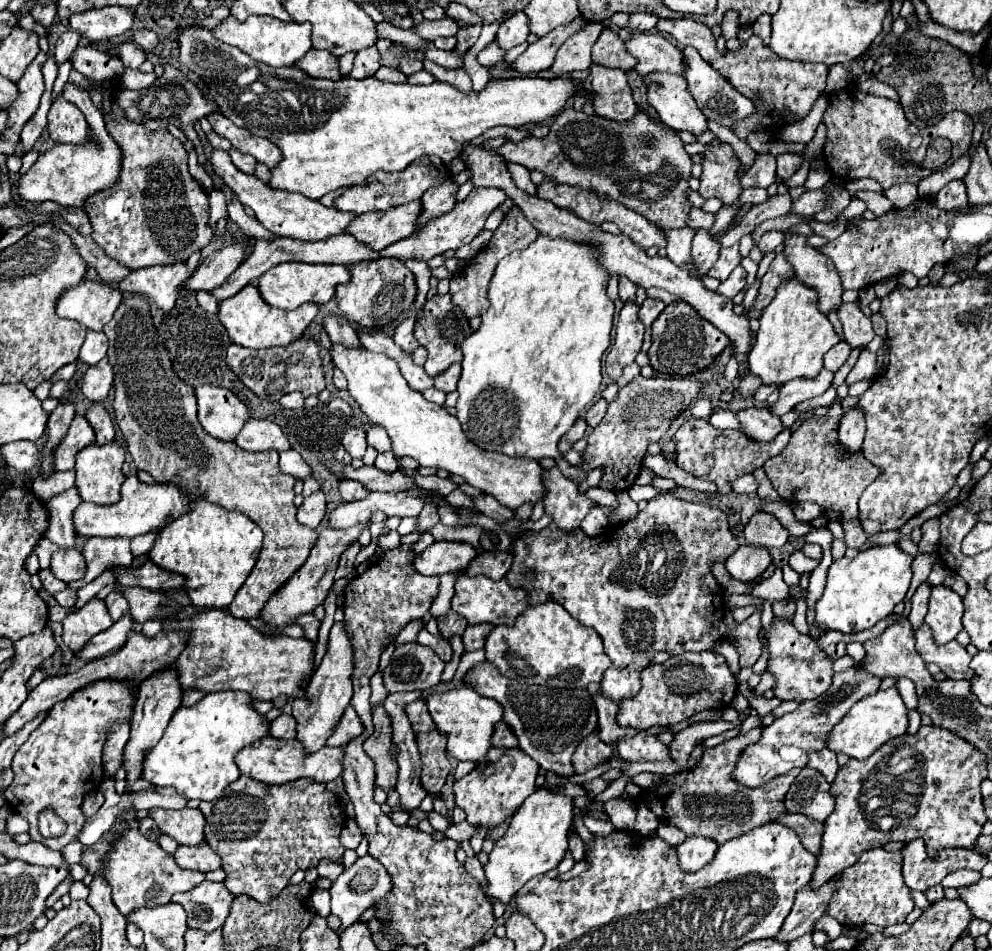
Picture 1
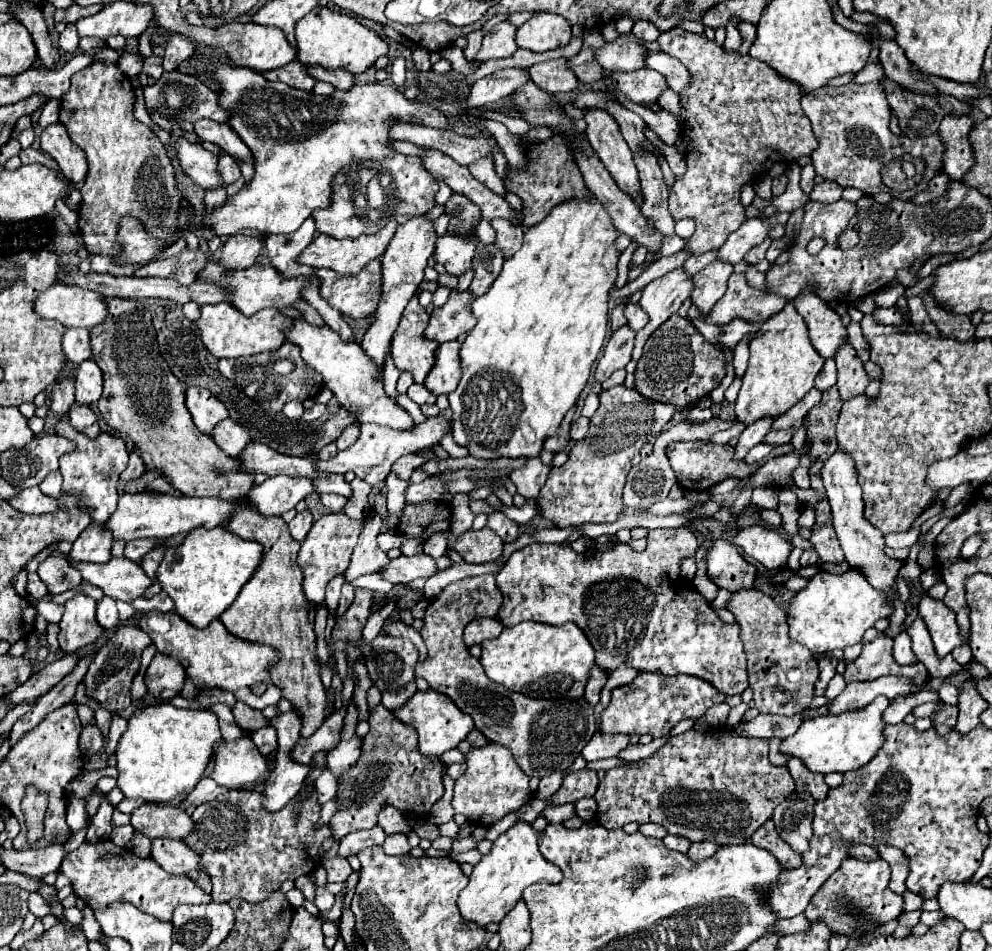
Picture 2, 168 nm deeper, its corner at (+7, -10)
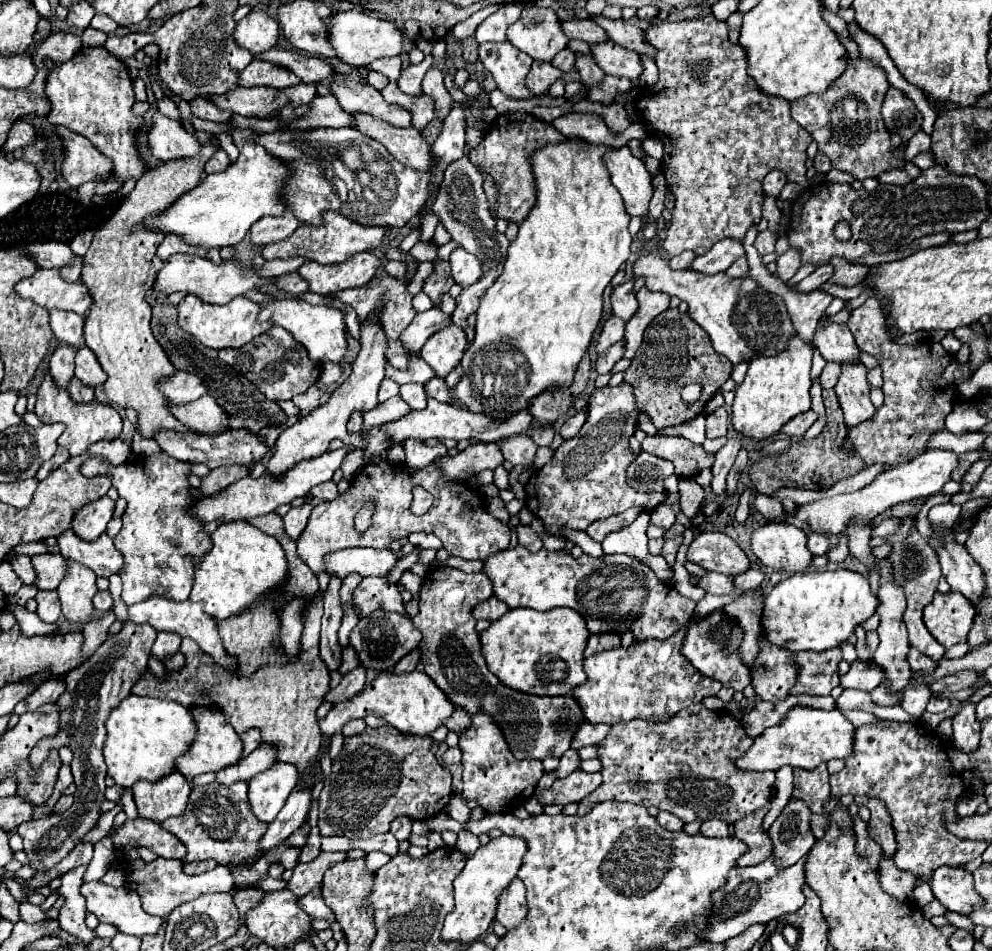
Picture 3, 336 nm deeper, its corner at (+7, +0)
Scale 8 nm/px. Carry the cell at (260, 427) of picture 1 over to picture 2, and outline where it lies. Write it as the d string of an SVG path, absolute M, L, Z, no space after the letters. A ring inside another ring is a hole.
M223 420L217 426L217 432L213 432L213 440L221 450L225 450L227 456L233 456L233 458L239 456L251 444L249 432L233 420Z

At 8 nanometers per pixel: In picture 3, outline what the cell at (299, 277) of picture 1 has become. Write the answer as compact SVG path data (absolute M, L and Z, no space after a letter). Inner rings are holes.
M173 254L163 262L163 268L157 272L153 280L153 290L163 294L185 292L195 294L207 304L225 304L251 288L257 290L265 282L267 282L265 278L257 276L255 268L243 268L239 262L221 262L219 266L215 266L211 260L199 258L197 254Z

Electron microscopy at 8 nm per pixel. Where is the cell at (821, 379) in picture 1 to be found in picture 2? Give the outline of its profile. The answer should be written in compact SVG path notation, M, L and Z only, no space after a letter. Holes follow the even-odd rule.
M765 416L761 420L757 420L755 424L747 426L747 430L739 436L739 442L735 446L735 456L737 458L745 458L745 454L759 442L763 442L763 436L771 430L771 424L773 424L773 418L771 416Z

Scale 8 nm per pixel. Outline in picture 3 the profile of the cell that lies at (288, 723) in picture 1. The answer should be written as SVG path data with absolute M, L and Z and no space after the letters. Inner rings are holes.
M247 730L247 732L241 732L239 734L241 742L243 742L243 752L241 752L241 758L249 756L261 742L261 736L259 736L259 730Z

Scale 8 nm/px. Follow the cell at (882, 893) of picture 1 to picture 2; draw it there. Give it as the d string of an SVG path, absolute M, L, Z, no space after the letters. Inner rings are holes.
M857 858L843 860L841 868L817 890L817 894L811 898L805 916L811 922L823 922L831 928L833 934L853 934L861 932L861 924L871 924L871 928L877 924L891 922L903 914L903 898L897 896L889 888L889 864L885 860L871 860L863 862Z

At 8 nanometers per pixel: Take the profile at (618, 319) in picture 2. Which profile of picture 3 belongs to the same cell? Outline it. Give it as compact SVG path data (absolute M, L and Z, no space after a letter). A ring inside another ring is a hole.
M611 316L609 320L605 320L605 324L601 328L601 334L599 334L599 340L597 340L597 346L595 346L597 354L605 352L609 346L623 340L623 328L625 328L625 322L617 316Z

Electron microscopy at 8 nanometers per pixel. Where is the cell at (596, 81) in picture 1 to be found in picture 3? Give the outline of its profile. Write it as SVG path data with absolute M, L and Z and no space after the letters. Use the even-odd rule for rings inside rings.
M627 146L619 150L613 148L611 152L605 154L603 162L611 174L611 184L623 196L627 214L639 218L647 216L653 188L651 188L651 174L647 172L645 164L633 158Z

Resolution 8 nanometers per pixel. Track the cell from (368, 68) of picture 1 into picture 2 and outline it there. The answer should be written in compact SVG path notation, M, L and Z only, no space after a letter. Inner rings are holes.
M309 66L309 74L315 76L317 80L323 82L331 82L335 88L339 90L351 90L355 84L355 76L351 72L333 72L333 70L325 70L325 68L317 68L317 66Z

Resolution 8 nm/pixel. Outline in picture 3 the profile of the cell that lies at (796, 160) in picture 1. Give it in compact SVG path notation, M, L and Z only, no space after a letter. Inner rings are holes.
M773 170L773 172L769 172L769 174L765 176L765 180L763 180L763 190L765 190L767 196L771 196L771 198L779 198L779 194L781 194L785 182L787 182L785 172Z

